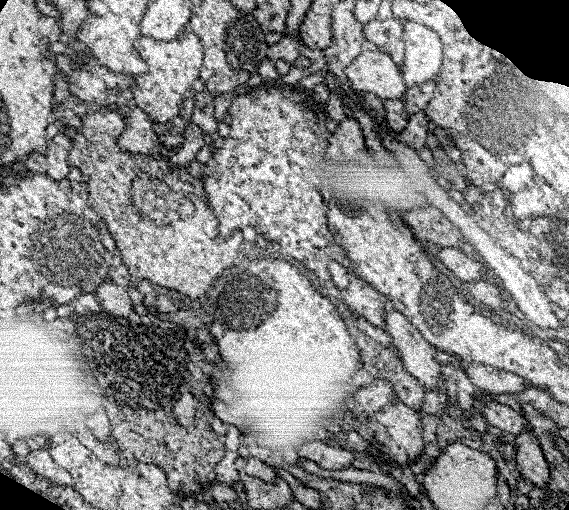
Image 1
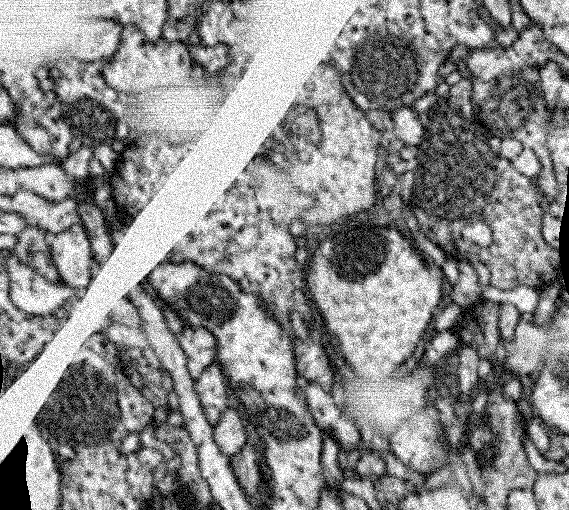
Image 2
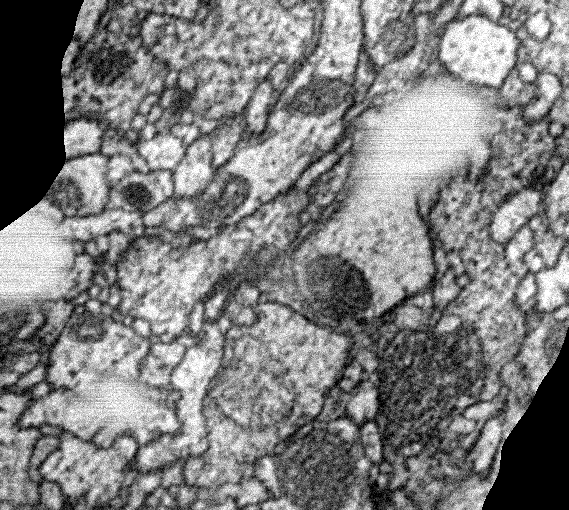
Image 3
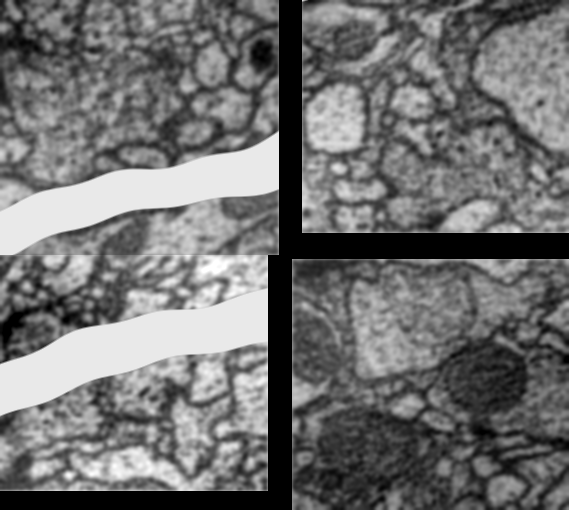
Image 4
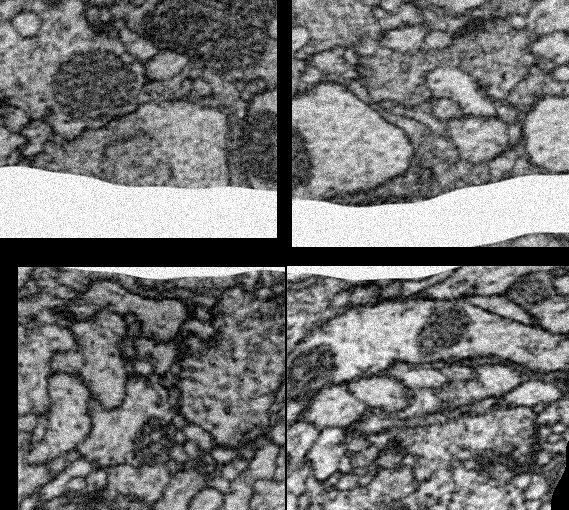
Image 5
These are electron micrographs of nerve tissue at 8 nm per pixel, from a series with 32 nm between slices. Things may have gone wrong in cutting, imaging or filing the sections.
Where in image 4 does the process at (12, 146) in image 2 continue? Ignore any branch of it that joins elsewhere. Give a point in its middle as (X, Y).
(83, 262)

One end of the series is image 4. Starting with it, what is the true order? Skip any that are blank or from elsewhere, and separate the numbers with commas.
4, 3, 5, 1, 2

